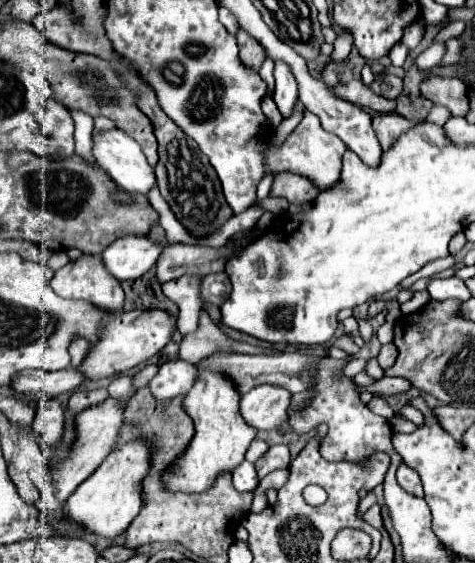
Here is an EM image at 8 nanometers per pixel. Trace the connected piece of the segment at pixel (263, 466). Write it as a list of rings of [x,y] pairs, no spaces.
[[[276,445],[276,447],[270,447],[256,463],[256,471],[258,471],[258,477],[266,477],[268,473],[272,473],[274,469],[288,469],[290,465],[290,451],[286,445]]]

